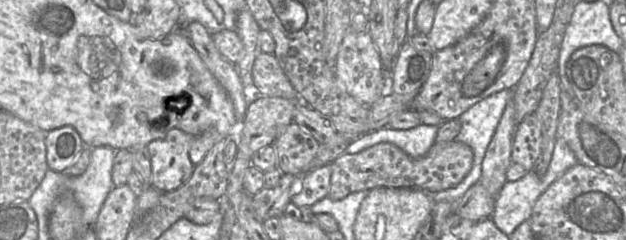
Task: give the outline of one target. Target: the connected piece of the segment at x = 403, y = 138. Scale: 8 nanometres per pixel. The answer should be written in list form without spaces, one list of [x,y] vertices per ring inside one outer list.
[[[422,123],[410,129],[385,126],[354,139],[345,149],[345,153],[355,154],[375,144],[386,142],[396,145],[412,158],[419,158],[424,156],[435,142],[438,127]]]

